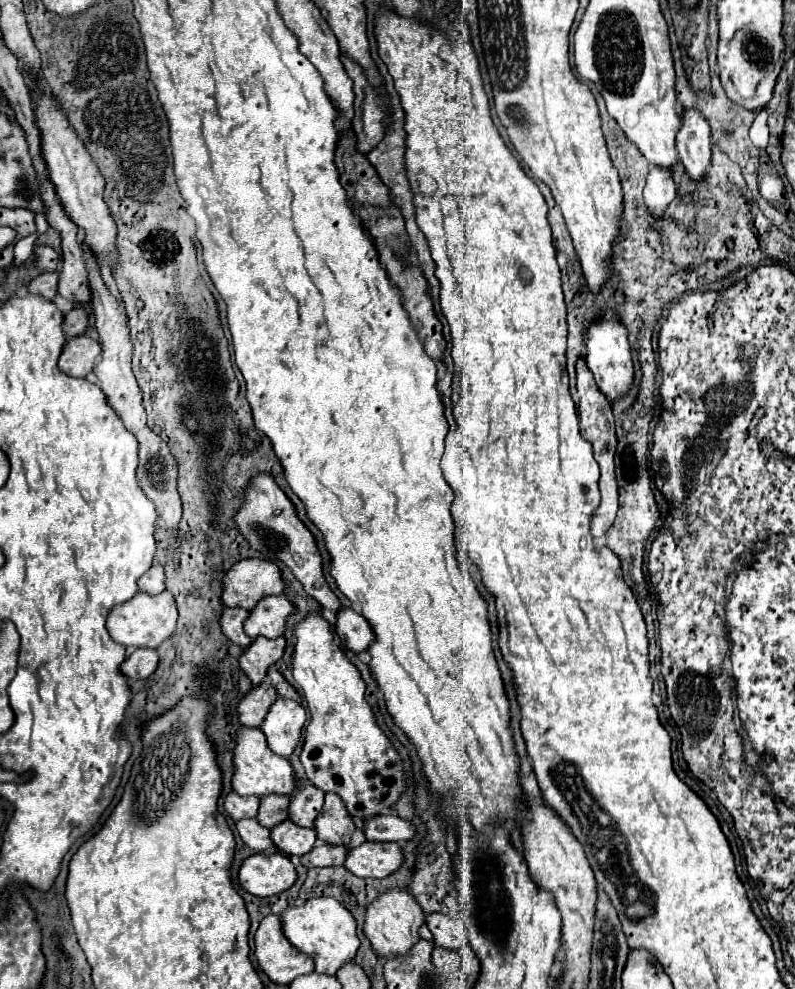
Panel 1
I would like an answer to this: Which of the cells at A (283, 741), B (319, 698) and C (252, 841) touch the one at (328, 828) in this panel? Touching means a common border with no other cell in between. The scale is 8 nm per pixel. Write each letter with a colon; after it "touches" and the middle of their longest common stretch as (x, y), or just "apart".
A: apart
B: touches (342, 801)
C: apart

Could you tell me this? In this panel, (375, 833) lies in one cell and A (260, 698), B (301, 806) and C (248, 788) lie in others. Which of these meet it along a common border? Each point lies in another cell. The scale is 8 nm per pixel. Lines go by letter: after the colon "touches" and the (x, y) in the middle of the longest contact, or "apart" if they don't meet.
A: apart
B: apart
C: apart

